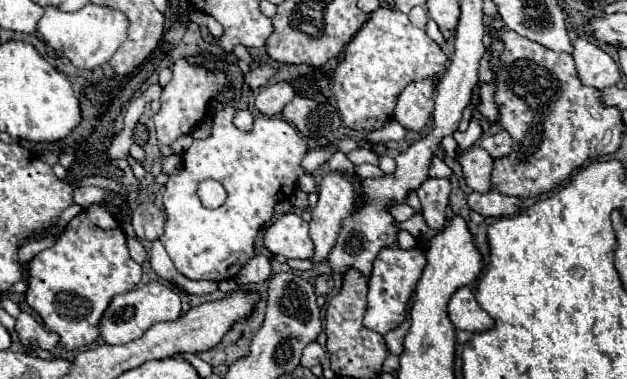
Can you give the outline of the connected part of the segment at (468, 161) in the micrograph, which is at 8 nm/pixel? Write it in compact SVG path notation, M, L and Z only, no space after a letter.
M472 146L462 154L454 154L452 156L456 162L460 162L464 176L466 176L466 184L476 190L476 192L490 192L492 190L492 182L490 182L490 174L492 174L492 156L480 148L480 146Z

